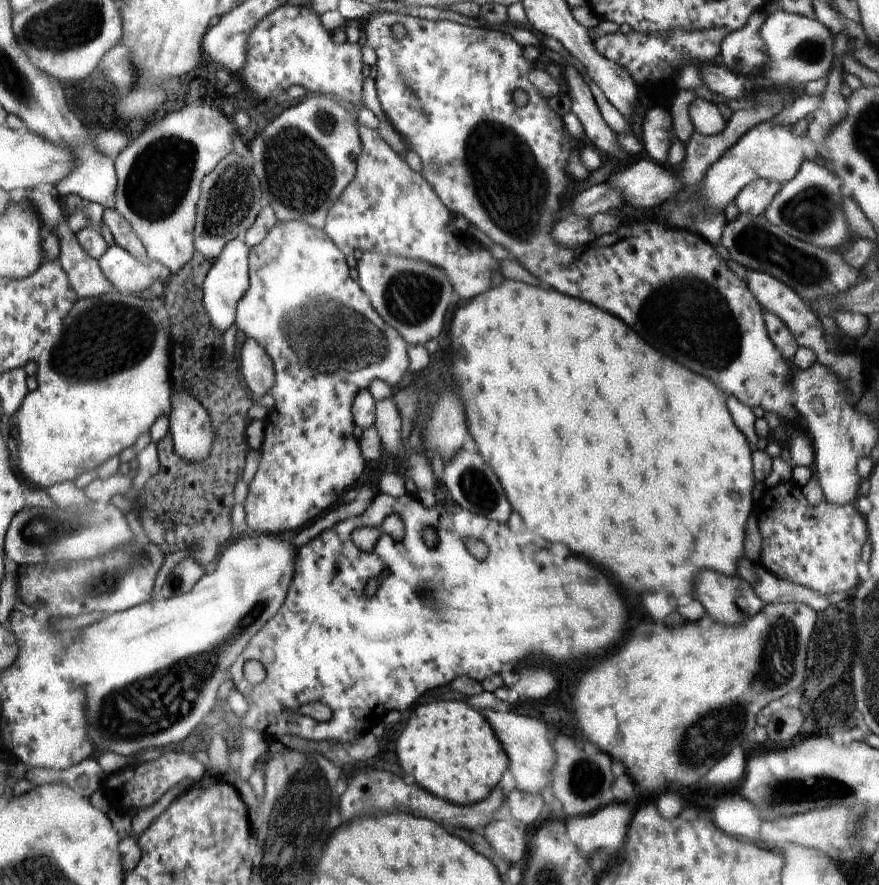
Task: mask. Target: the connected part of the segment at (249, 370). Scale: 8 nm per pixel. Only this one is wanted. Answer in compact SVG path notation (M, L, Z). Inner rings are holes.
M247 338L240 352L240 362L246 384L250 386L255 398L271 394L275 385L275 370L271 356L264 347L254 339Z

